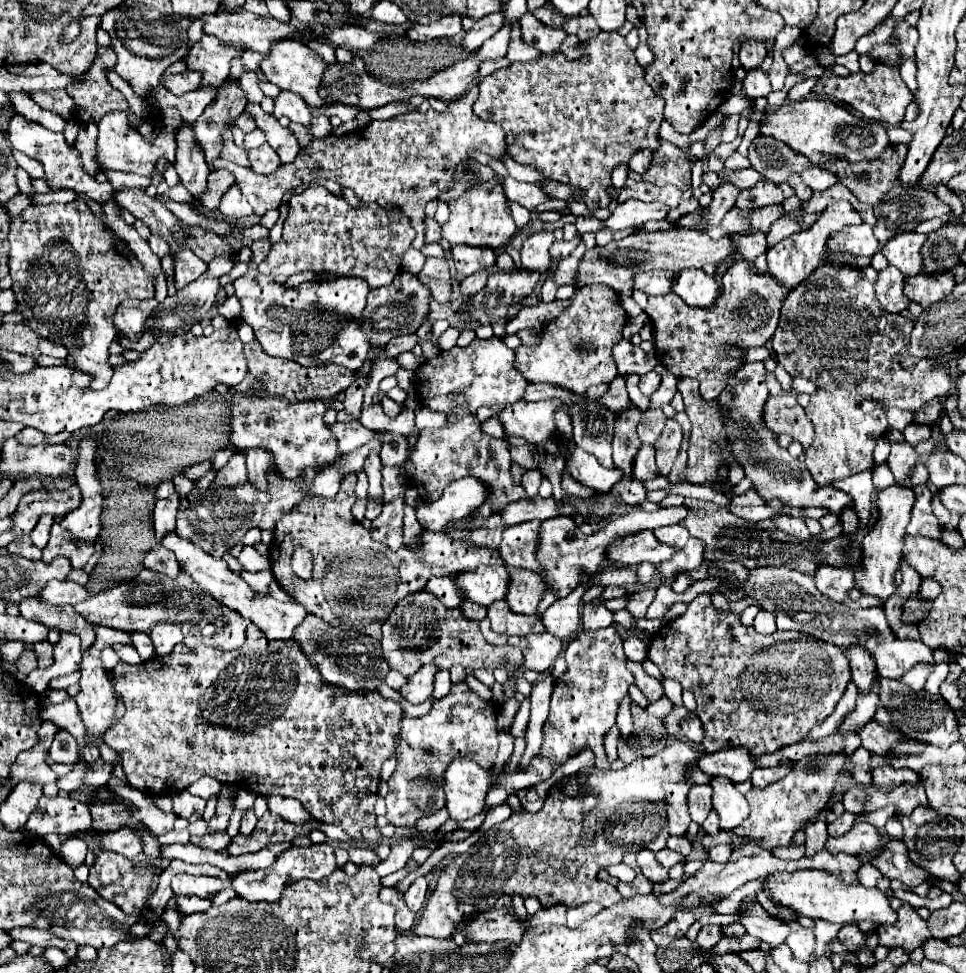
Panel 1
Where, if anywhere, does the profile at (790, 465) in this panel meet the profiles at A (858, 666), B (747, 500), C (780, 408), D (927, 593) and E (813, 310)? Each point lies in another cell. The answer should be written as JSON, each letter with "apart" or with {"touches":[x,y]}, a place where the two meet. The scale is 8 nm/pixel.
{"A":"apart","B":{"touches":[759,494]},"C":{"touches":[763,419]},"D":"apart","E":{"touches":[812,478]}}

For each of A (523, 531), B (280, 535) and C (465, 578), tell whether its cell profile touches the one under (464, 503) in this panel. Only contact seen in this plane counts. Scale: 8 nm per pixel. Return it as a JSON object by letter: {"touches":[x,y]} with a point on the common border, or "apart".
{"A":"apart","B":{"touches":[432,530]},"C":"apart"}

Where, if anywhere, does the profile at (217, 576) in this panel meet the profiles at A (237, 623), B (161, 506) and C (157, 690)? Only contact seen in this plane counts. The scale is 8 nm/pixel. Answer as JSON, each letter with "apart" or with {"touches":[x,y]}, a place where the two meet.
{"A":{"touches":[236,611]},"B":{"touches":[165,535]},"C":{"touches":[266,636]}}

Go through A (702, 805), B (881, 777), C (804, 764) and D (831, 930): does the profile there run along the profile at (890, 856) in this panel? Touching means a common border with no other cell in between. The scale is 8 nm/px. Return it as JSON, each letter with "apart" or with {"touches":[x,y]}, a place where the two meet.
{"A":"apart","B":"apart","C":"apart","D":"apart"}

